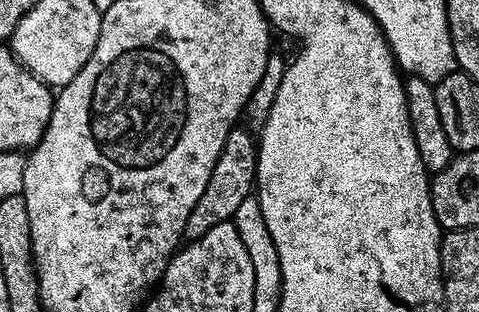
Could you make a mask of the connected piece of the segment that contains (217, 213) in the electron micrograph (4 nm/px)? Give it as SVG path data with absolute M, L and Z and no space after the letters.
M237 124L226 136L226 144L222 144L222 152L214 164L214 172L210 172L210 180L206 180L206 189L198 196L198 204L194 204L194 212L186 220L184 238L191 240L206 236L214 224L222 224L235 219L242 200L253 193L256 186L256 159L258 157L258 142L251 129Z

